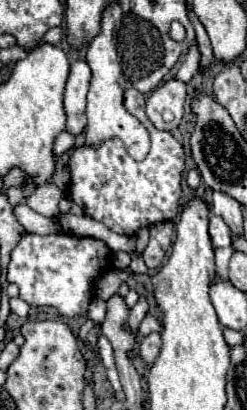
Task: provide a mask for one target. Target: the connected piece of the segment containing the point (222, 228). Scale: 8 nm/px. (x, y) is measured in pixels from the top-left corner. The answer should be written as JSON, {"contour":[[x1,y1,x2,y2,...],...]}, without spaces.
{"contour":[[211,215,211,219,209,219,209,237,211,237,213,247,231,245,231,231,229,231,227,223,217,215]]}

